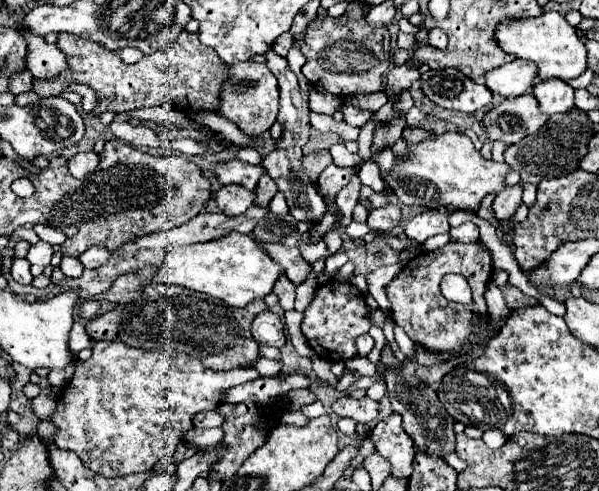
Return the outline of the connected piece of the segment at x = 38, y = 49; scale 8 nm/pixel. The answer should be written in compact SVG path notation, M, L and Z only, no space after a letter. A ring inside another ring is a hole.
M23 28L19 34L27 40L27 68L35 80L51 80L69 70L67 56L55 44L49 44Z

